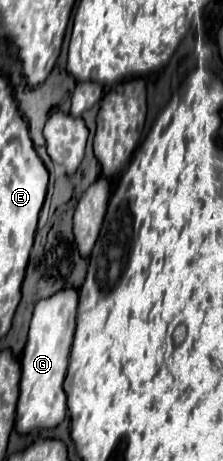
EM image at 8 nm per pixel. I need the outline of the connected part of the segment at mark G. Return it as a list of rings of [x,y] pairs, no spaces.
[[[64,288],[34,306],[34,316],[30,320],[28,340],[22,352],[22,380],[20,396],[16,406],[16,430],[28,434],[36,428],[54,428],[66,416],[66,394],[62,382],[66,378],[68,354],[74,336],[78,292],[74,288]]]

